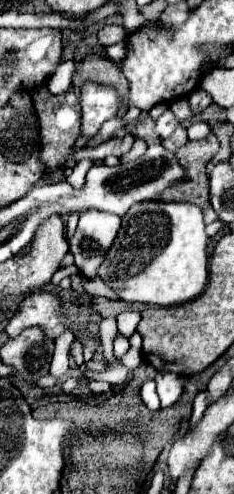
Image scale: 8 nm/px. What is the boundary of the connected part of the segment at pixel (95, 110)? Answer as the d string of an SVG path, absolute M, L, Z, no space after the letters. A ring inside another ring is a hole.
M85 83L81 89L81 107L83 107L81 133L95 135L107 119L117 115L119 95L115 95L115 89L107 89L95 83Z

